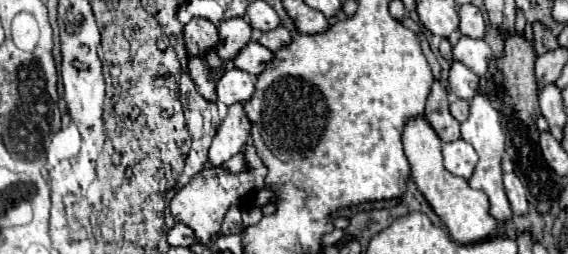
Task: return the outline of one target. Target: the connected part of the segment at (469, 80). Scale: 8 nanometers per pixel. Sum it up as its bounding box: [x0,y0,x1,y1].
[449,61,479,99]

